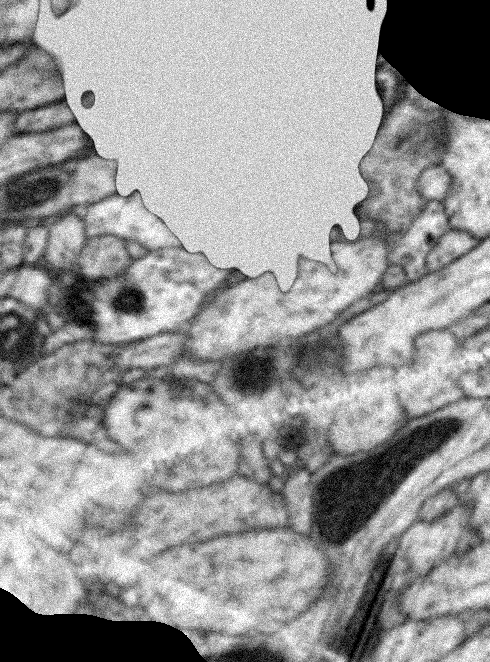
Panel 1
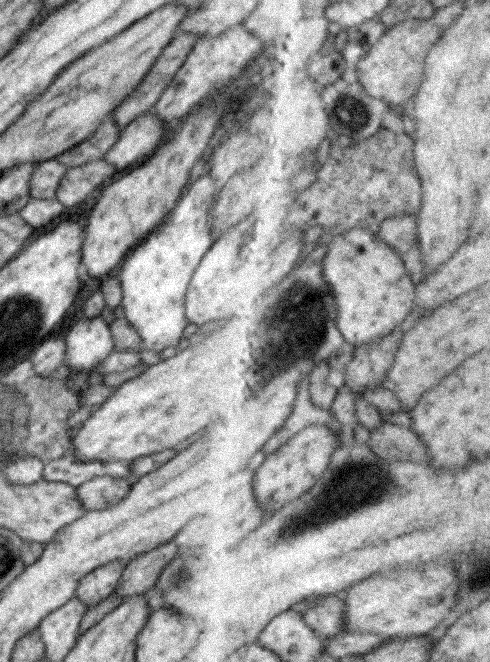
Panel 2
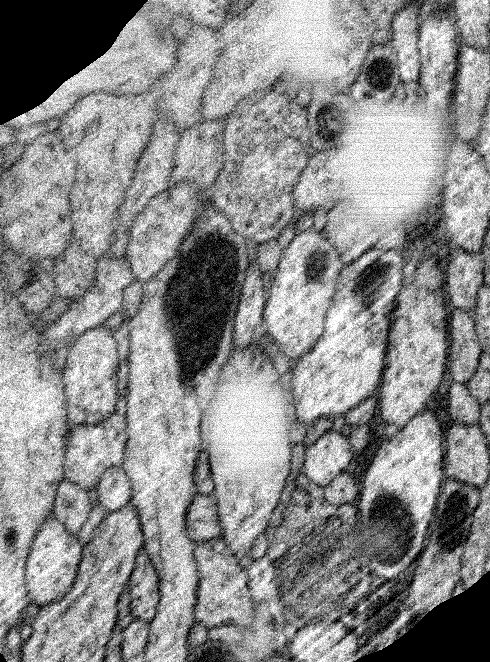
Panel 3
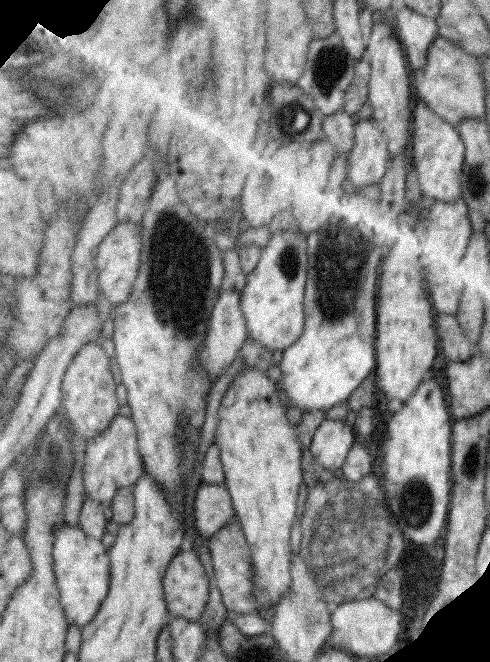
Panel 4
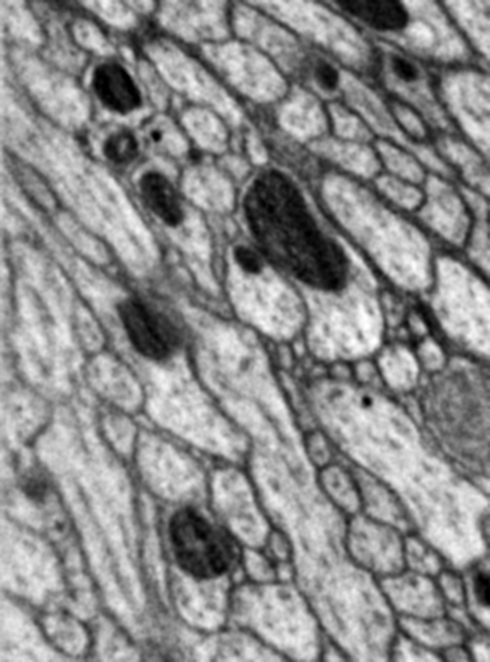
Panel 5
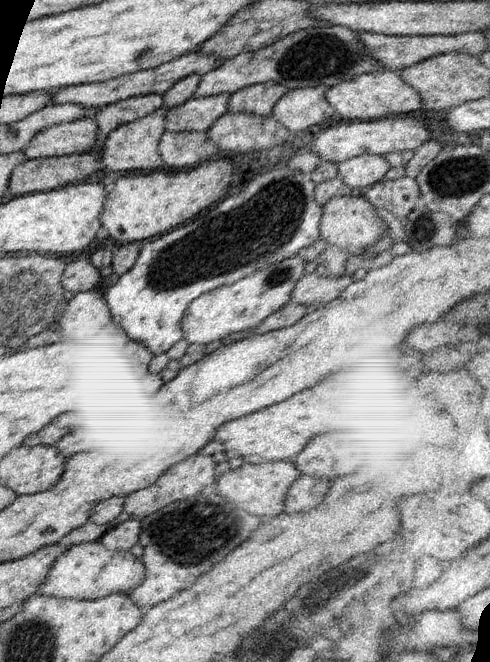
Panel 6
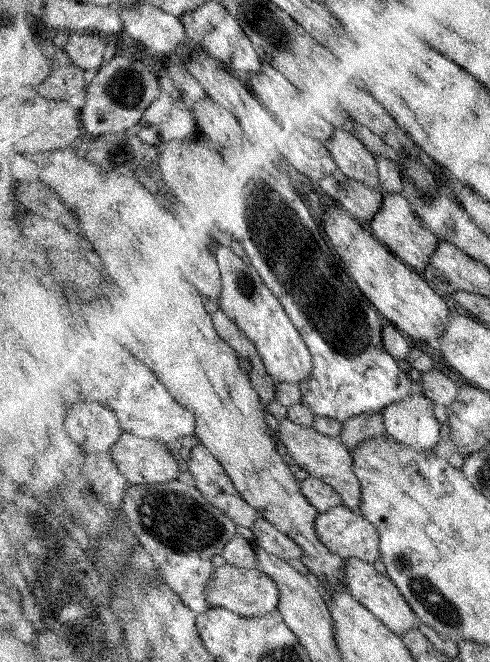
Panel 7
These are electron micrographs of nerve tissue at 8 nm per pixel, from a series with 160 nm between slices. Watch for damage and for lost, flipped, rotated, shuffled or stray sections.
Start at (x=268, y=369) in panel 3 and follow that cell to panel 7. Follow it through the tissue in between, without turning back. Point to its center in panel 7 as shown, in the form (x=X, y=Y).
(x=446, y=557)

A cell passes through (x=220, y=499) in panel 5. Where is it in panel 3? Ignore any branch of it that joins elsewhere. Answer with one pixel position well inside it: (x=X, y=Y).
(x=91, y=450)

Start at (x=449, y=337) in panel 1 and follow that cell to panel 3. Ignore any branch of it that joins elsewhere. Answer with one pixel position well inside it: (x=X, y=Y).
(x=114, y=488)

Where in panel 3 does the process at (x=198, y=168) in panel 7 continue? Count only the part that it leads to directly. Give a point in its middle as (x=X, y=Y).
(x=349, y=231)

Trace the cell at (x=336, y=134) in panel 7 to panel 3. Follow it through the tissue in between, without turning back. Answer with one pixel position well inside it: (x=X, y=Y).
(x=482, y=385)

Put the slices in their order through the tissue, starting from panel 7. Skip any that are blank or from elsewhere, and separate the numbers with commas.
7, 6, 5, 4, 3, 2, 1

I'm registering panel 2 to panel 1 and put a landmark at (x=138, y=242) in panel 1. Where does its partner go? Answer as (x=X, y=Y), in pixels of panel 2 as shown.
(x=203, y=237)

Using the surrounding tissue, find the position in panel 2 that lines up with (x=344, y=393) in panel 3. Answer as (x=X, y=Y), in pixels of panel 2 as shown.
(x=131, y=313)

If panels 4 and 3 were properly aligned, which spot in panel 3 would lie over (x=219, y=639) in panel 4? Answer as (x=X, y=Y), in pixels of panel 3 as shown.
(x=169, y=637)

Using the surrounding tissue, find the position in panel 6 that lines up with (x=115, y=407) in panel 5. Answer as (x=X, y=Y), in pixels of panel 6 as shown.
(x=326, y=459)

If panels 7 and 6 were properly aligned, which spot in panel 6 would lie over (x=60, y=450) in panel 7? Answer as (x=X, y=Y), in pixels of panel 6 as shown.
(x=353, y=503)

